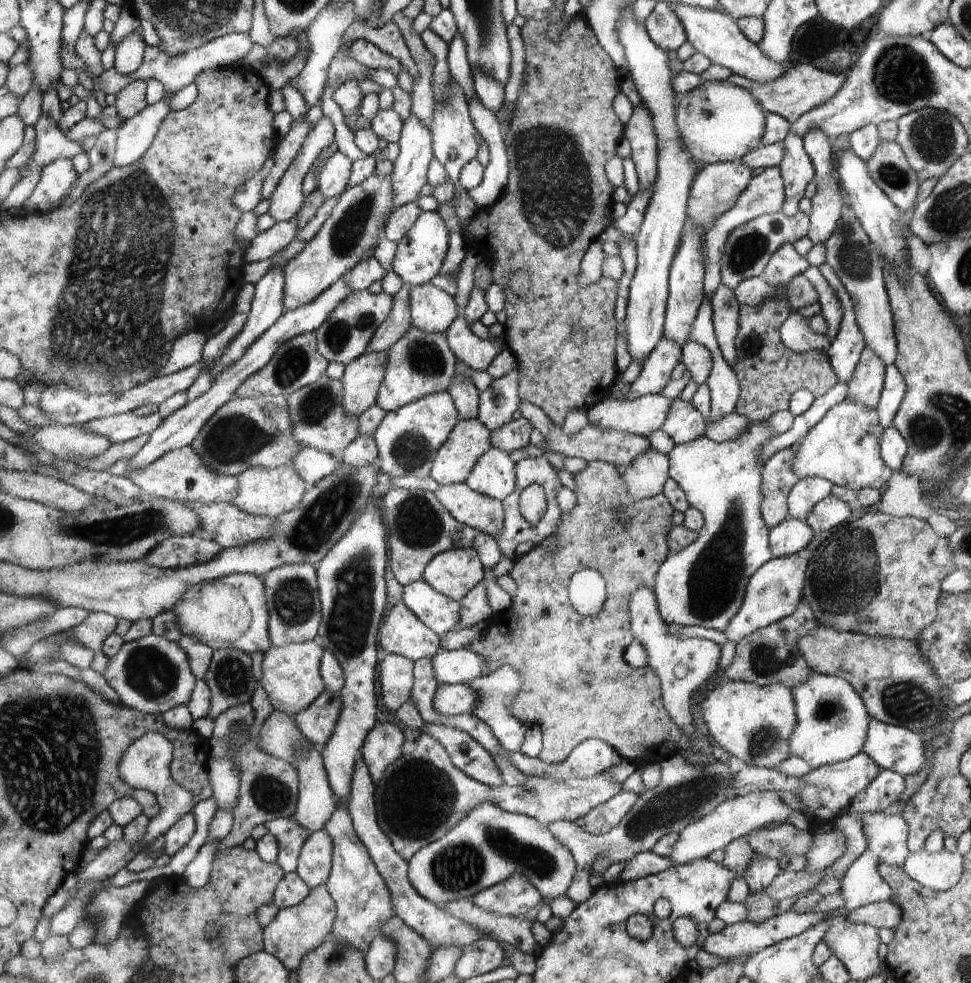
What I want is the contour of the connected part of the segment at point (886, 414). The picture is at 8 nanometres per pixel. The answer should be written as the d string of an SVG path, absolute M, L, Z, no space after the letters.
M893 365L884 368L884 384L879 398L877 409L878 424L885 429L892 426L893 418L903 401L905 384L901 374Z

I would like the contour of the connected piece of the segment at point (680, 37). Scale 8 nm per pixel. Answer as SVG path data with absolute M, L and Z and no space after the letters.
M664 1L655 4L645 26L655 44L669 54L679 51L683 44L688 42L686 29L679 16L670 4Z

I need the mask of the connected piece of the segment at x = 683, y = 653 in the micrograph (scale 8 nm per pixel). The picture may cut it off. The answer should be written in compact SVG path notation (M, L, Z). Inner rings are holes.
M640 587L630 601L631 623L635 640L639 641L648 655L647 667L653 669L662 681L663 701L670 720L674 721L693 741L691 696L718 668L720 646L709 640L689 638L680 640L667 632L667 622L660 617L656 594L650 587Z

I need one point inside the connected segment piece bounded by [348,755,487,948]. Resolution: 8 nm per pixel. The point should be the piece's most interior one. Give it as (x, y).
(440, 929)

